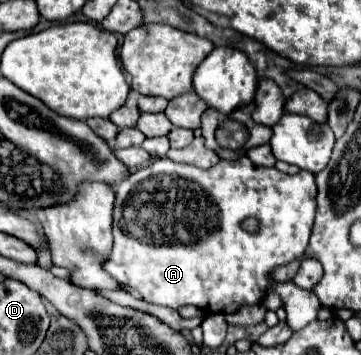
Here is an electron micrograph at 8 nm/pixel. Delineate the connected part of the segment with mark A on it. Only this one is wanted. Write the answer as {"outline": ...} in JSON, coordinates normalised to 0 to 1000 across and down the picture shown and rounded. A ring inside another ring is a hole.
{"outline":[[[681,439],[665,451],[609,451],[576,479],[532,462],[499,462],[471,445],[438,445],[416,468],[388,473],[327,518],[310,608],[316,693],[305,721],[283,738],[283,755],[327,794],[382,817],[404,851],[482,873],[532,856],[576,885],[654,879],[665,856],[720,851],[742,817],[765,811],[787,845],[798,918],[809,930],[837,930],[864,901],[875,901],[886,851],[864,839],[859,817],[820,817],[809,794],[753,806],[742,766],[837,721],[853,693],[870,603],[875,518],[870,490],[853,490],[848,479],[803,496],[765,473],[709,468]],[[687,608],[720,614],[715,659],[693,659],[665,642],[665,625]]]}

